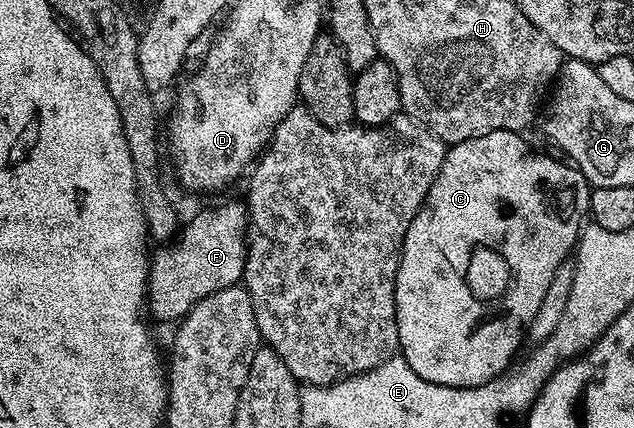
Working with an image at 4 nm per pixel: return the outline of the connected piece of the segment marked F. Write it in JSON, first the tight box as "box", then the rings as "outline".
{"box":[145,200,247,323],"outline":[[[242,200],[227,201],[224,205],[215,205],[212,209],[203,209],[191,222],[184,224],[177,234],[174,243],[164,244],[159,250],[150,254],[151,270],[147,276],[145,305],[150,316],[159,321],[178,323],[186,317],[198,301],[211,293],[221,291],[225,287],[240,284],[245,271],[247,258],[247,206]]]}

